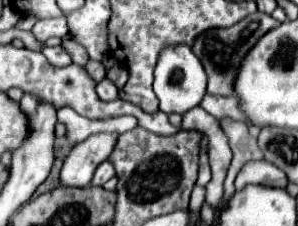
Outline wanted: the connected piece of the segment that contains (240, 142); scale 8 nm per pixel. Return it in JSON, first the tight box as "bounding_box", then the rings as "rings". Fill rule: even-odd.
{"bounding_box":[221,119,263,205],"rings":[[[221,119],[221,129],[225,131],[231,151],[233,151],[233,161],[225,179],[225,195],[223,195],[223,205],[229,201],[229,197],[235,195],[235,187],[233,181],[237,177],[237,173],[241,171],[241,167],[249,161],[259,161],[263,157],[263,153],[259,151],[259,147],[255,145],[255,139],[249,135],[249,125],[247,123],[239,123],[233,119]]]}

